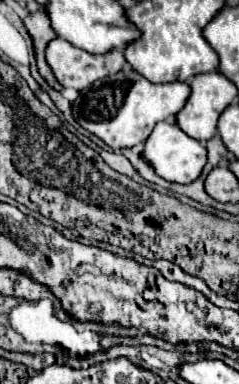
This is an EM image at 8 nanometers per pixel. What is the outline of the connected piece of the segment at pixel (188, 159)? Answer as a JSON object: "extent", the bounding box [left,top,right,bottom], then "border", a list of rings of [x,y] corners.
{"extent":[142,120,206,184],"border":[[[162,120],[154,126],[152,134],[148,136],[148,140],[144,142],[144,152],[142,152],[142,160],[146,160],[152,170],[162,176],[168,182],[178,182],[178,184],[190,184],[194,182],[204,164],[206,164],[206,148],[204,144],[200,144],[198,140],[186,136],[174,120]]]}

